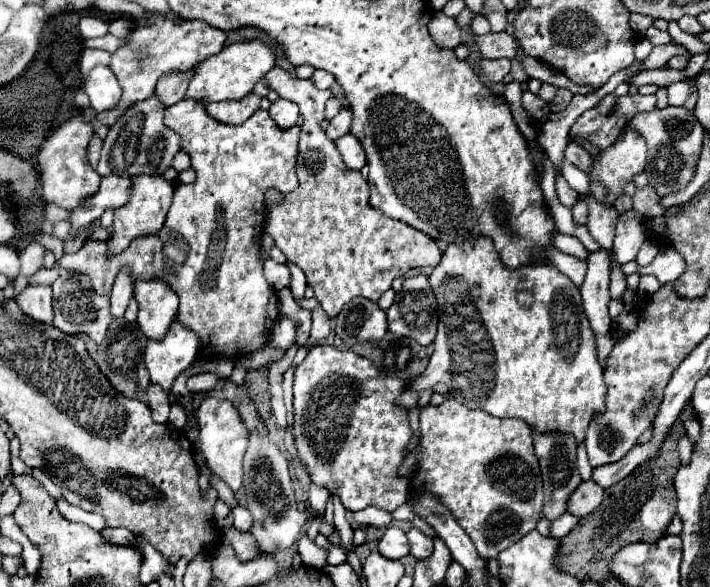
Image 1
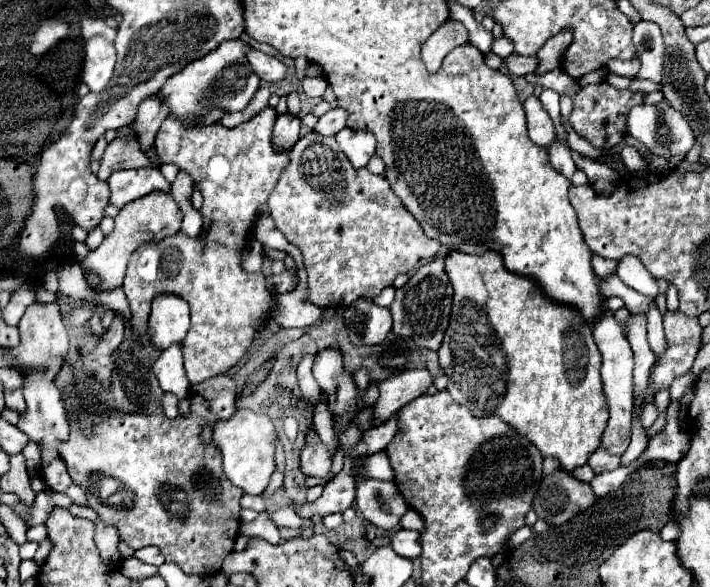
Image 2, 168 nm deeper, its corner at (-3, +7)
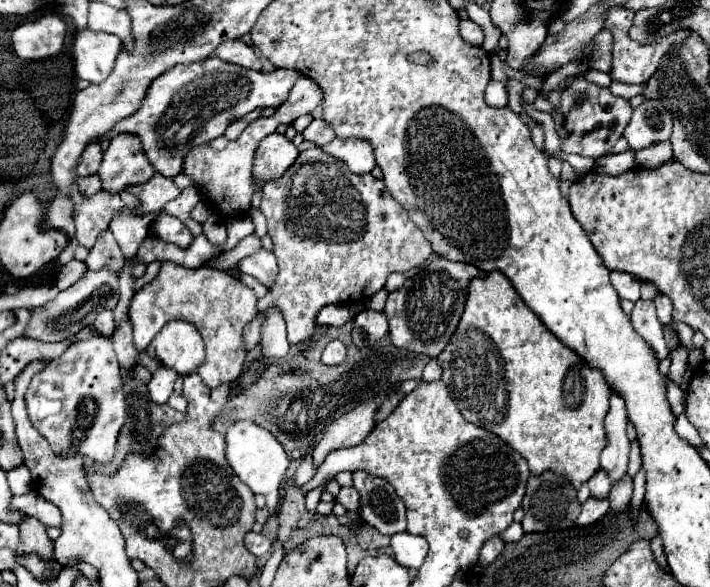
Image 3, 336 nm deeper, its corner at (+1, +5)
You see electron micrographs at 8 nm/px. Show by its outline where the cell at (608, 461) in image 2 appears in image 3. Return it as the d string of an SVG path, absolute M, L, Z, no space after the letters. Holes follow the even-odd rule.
M599 469L591 479L589 479L589 489L591 489L591 497L609 497L609 491L611 491L611 483L609 483L609 477L603 473L603 469Z

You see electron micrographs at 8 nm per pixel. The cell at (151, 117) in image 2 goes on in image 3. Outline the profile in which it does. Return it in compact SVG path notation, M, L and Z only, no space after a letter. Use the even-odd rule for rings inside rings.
M117 135L103 155L99 169L101 189L121 193L131 185L141 185L151 179L153 167L149 165L139 137Z

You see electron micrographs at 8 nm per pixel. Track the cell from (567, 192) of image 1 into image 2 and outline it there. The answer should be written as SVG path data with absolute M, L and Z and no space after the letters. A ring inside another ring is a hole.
M555 141L555 143L551 145L551 149L549 149L549 161L551 161L551 165L553 165L561 175L565 175L567 179L571 179L573 173L577 171L577 167L575 167L575 163L573 163L573 159L571 159L571 151L569 151L561 141Z

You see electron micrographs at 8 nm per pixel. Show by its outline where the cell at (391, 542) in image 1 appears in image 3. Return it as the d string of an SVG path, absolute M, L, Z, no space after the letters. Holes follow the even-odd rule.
M397 533L391 537L391 547L395 553L397 563L401 563L407 569L419 569L419 565L423 563L425 555L427 555L427 541L419 535L411 535L411 533Z

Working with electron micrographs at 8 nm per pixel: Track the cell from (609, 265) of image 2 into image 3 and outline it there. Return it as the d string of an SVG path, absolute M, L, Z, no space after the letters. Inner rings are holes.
M613 271L611 273L611 283L617 289L621 299L629 299L629 301L639 301L641 299L641 295L639 295L641 281L637 281L637 277L621 273L621 271Z

